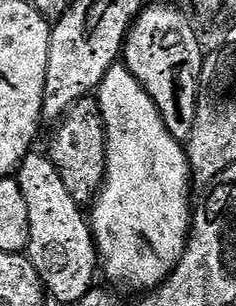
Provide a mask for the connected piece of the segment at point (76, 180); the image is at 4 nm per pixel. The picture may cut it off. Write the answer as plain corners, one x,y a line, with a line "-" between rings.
98,98
78,99
56,127
59,128
51,139
49,157
57,173
61,173
61,181
65,181
69,197
73,197
77,204
90,204
102,187
107,172
107,134
103,128
103,114

